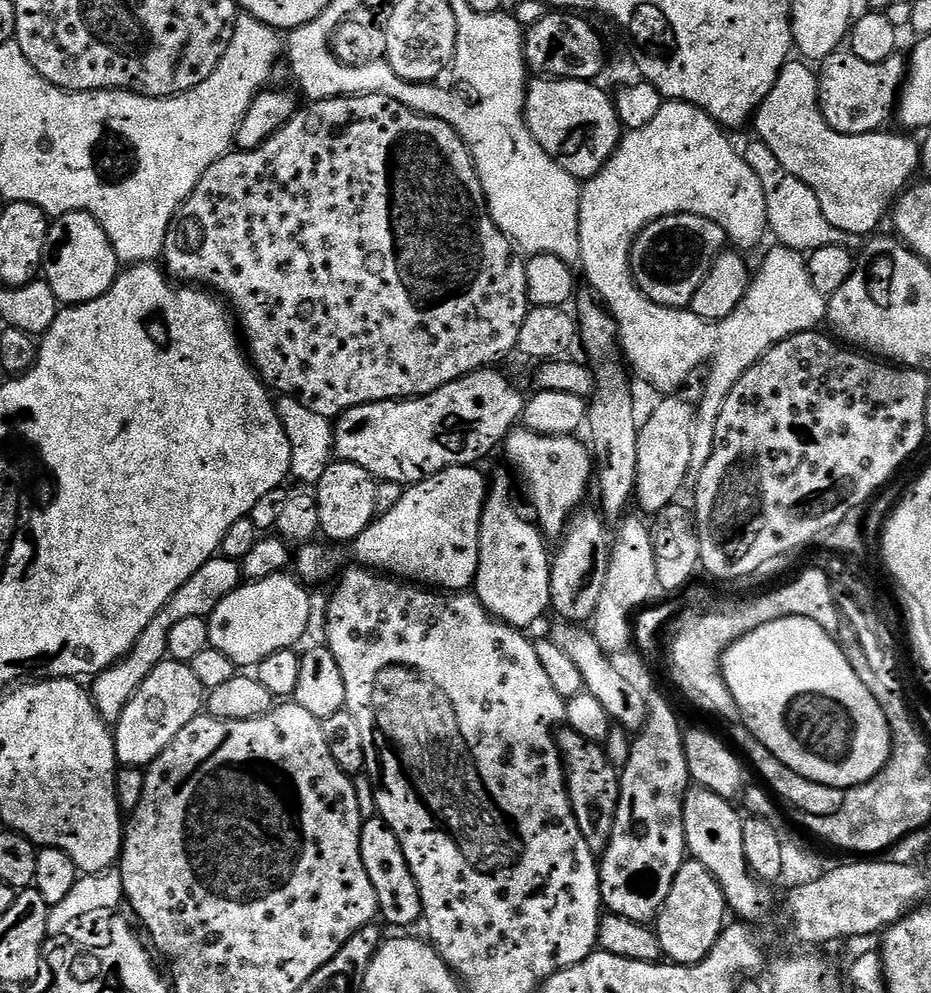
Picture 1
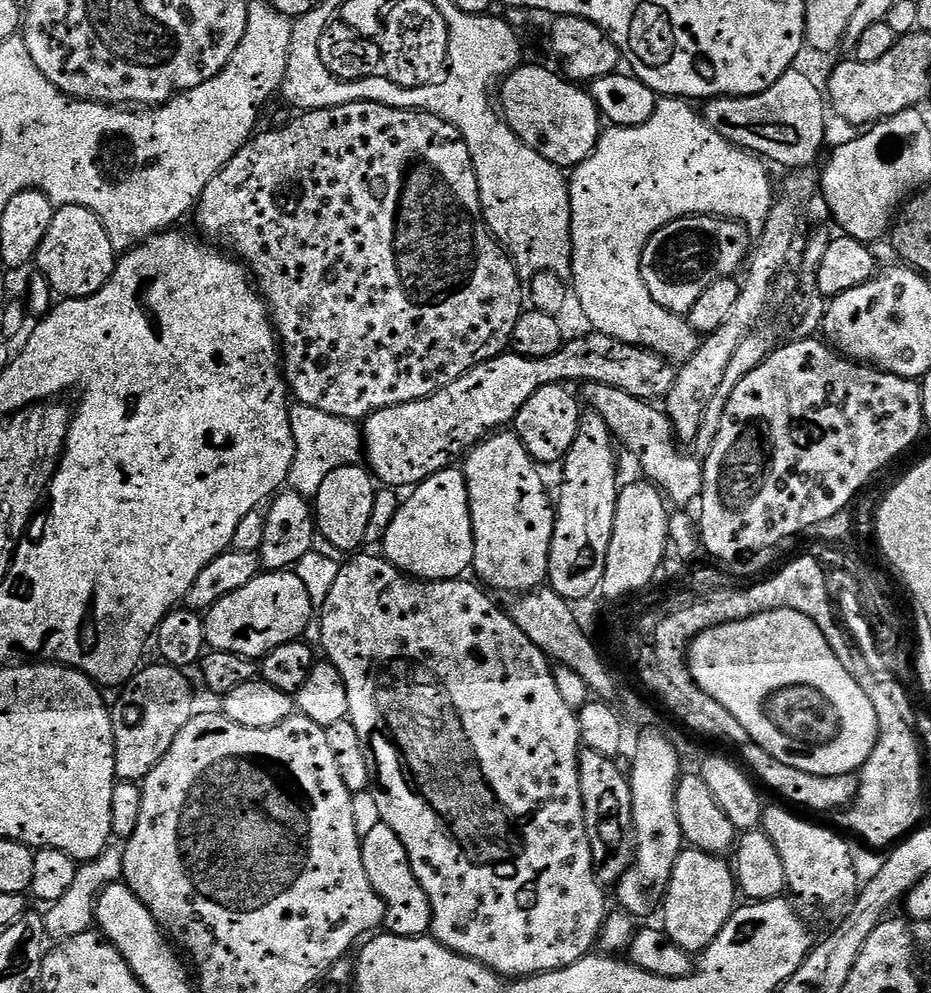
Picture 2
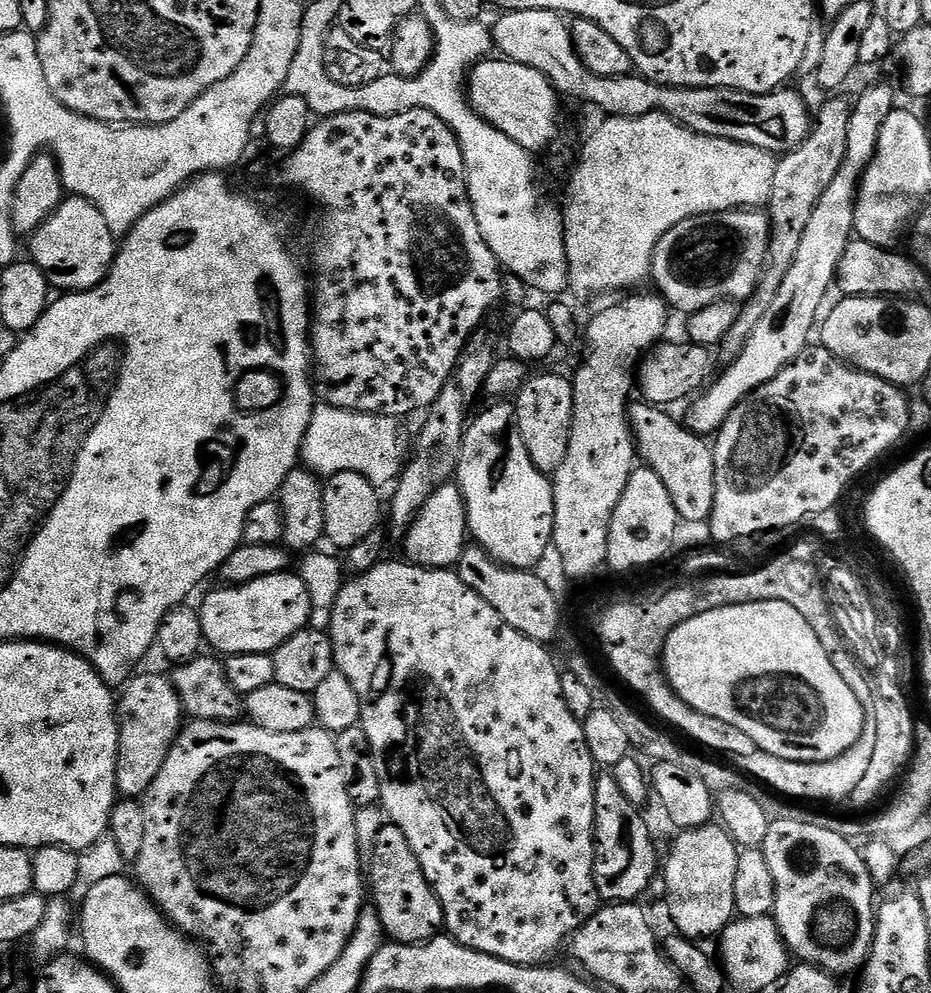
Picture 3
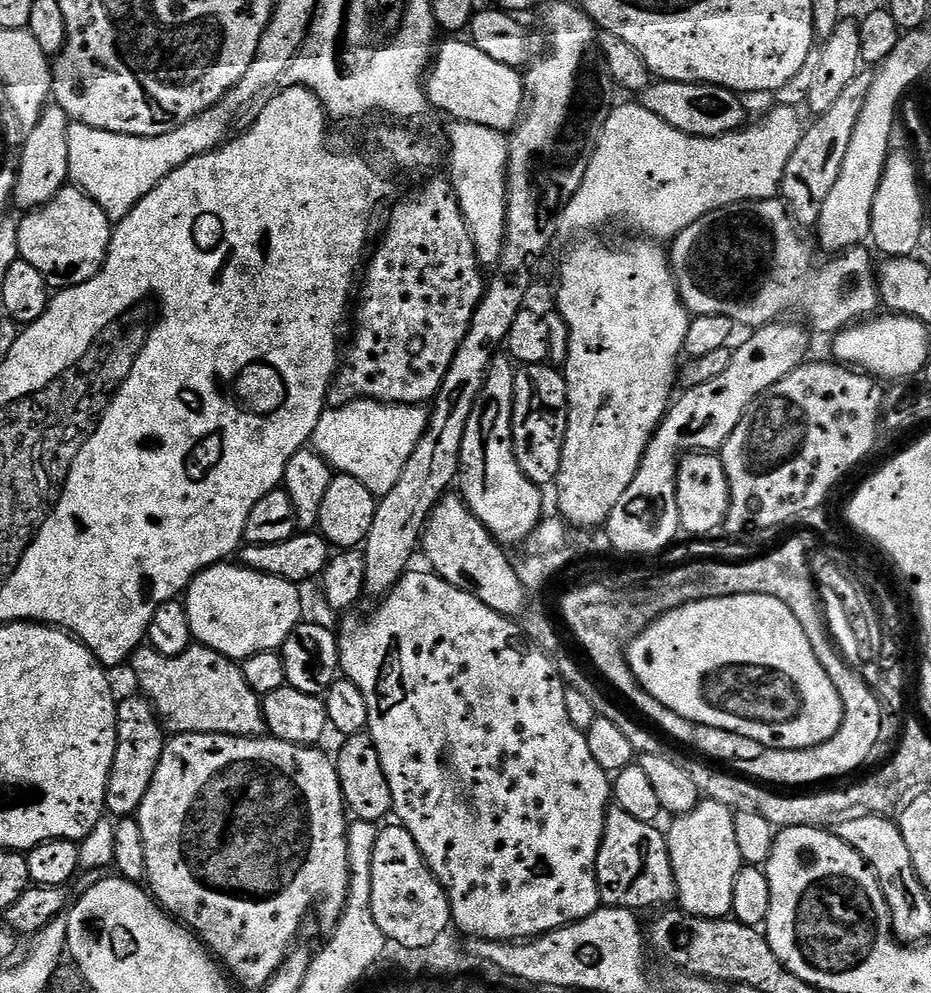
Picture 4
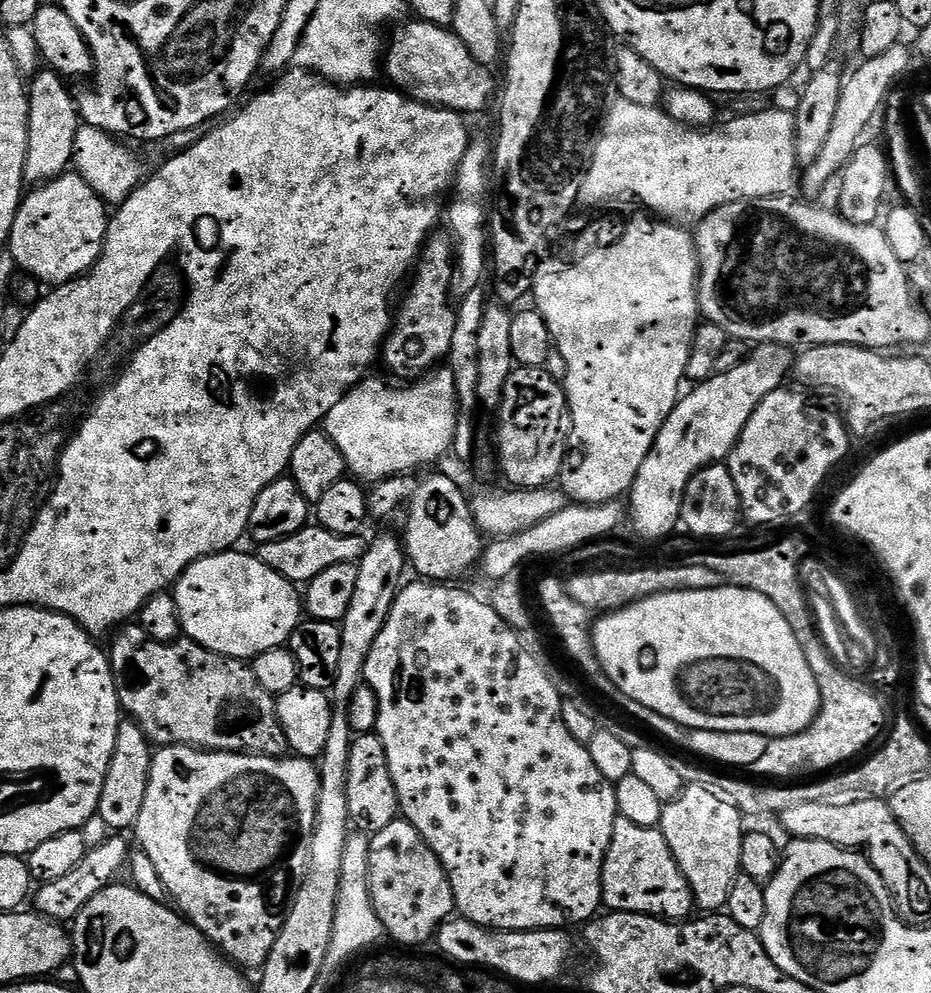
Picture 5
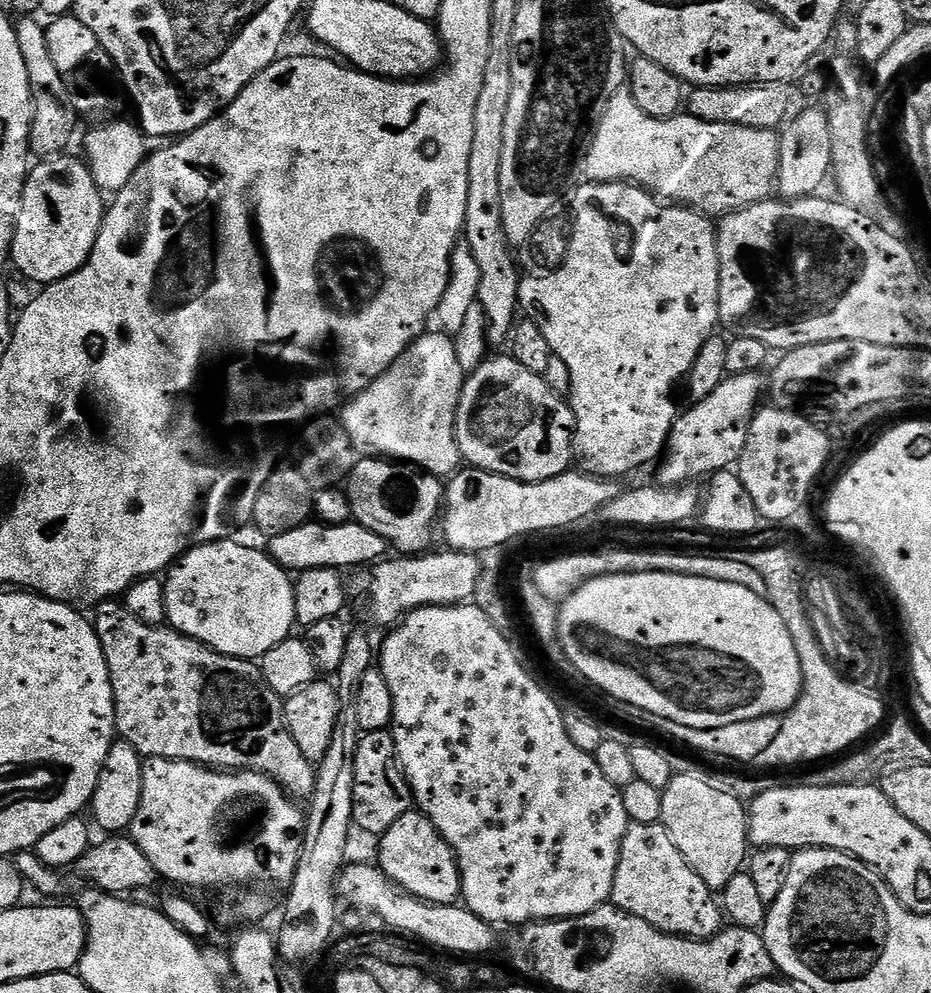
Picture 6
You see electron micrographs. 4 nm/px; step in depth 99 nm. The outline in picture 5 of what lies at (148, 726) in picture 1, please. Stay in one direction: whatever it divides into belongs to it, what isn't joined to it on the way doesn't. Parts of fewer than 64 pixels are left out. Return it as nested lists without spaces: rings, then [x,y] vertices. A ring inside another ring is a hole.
[[[131,718],[120,721],[120,729],[114,742],[114,754],[110,758],[110,770],[106,770],[106,782],[102,786],[100,815],[109,830],[135,829],[138,814],[142,814],[142,801],[146,799],[146,786],[150,782],[153,745],[147,734]]]

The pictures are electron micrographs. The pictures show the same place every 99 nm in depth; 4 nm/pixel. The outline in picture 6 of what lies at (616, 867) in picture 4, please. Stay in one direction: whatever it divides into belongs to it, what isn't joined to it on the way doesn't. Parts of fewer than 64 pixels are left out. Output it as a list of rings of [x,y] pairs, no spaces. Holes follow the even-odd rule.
[[[629,823],[626,838],[622,838],[622,850],[618,854],[618,870],[614,874],[611,903],[634,914],[634,918],[642,918],[642,922],[650,922],[650,926],[663,932],[689,936],[695,940],[708,940],[720,933],[726,920],[717,897],[715,900],[712,896],[715,896],[713,889],[708,888],[706,882],[698,878],[698,874],[694,874],[686,858],[682,858],[678,846],[674,846],[674,841],[670,839],[663,824]]]

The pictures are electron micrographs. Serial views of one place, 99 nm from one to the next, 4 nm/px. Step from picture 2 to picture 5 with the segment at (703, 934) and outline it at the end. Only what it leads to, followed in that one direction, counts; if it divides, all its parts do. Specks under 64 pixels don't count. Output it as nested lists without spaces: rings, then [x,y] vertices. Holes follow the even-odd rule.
[[[697,784],[687,785],[677,800],[669,800],[664,805],[659,830],[688,883],[695,907],[701,913],[716,914],[728,907],[730,890],[736,877],[741,875],[742,842],[746,835],[744,824],[745,817],[730,806],[730,802]]]

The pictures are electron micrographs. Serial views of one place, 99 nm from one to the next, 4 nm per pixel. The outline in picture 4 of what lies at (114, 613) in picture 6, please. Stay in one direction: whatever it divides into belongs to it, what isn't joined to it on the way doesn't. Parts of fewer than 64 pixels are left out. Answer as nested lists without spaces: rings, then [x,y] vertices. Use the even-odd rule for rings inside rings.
[[[197,643],[176,657],[166,657],[151,646],[141,646],[130,661],[131,668],[140,683],[139,691],[145,700],[152,703],[161,725],[169,733],[265,735],[262,697],[250,690],[250,682],[246,682],[243,667],[229,656]]]

